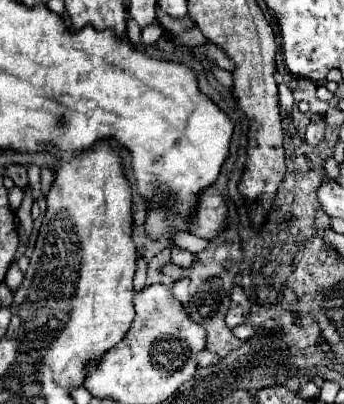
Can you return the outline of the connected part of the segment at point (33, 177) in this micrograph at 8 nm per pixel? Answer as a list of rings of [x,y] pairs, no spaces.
[[[29,165],[29,167],[27,167],[27,174],[32,195],[36,201],[41,194],[40,168],[35,165]]]

